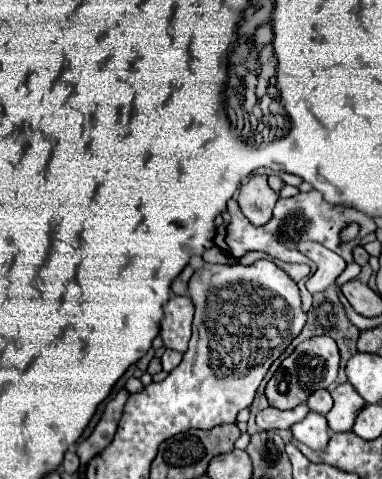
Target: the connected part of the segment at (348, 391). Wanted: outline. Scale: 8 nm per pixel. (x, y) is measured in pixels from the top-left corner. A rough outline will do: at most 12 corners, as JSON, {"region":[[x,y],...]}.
{"region":[[351,384],[331,392],[325,416],[333,432],[349,432],[365,402]]}

